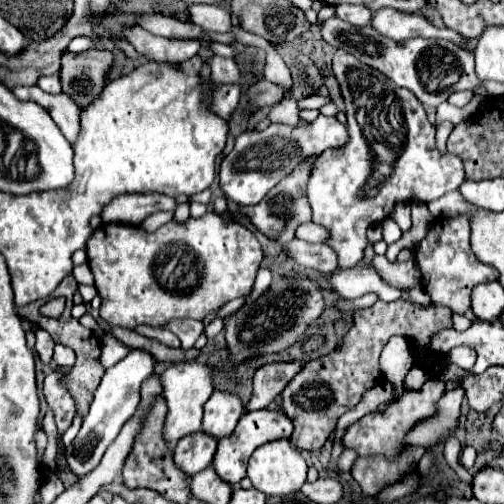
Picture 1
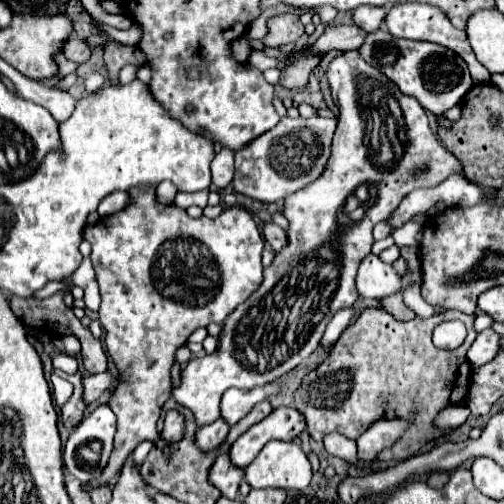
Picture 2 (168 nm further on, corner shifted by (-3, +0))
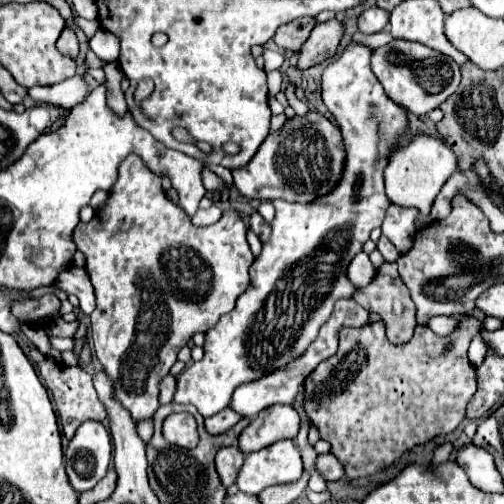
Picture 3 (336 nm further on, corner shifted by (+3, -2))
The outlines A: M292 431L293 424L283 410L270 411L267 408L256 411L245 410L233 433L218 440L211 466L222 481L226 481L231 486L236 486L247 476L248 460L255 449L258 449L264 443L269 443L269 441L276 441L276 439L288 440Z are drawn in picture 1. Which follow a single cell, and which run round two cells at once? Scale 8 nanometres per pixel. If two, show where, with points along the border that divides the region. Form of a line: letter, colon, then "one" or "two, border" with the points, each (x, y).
A: one

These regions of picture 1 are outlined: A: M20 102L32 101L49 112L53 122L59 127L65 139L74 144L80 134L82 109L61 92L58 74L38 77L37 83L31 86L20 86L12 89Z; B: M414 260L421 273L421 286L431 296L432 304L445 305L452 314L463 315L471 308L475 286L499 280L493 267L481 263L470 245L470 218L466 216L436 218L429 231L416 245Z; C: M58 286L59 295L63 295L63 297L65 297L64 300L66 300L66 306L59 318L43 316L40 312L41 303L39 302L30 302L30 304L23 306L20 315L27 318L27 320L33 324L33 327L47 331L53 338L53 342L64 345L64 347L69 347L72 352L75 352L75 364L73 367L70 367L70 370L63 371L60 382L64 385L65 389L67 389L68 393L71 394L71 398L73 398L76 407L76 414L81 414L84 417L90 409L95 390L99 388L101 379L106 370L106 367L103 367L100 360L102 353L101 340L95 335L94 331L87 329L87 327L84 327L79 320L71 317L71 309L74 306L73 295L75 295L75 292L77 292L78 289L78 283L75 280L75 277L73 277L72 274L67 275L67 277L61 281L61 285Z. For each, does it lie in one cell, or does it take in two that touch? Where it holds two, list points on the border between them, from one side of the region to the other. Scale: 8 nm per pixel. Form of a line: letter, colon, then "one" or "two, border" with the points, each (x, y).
A: two, border (35, 84), (51, 94), (60, 92)
B: one
C: one

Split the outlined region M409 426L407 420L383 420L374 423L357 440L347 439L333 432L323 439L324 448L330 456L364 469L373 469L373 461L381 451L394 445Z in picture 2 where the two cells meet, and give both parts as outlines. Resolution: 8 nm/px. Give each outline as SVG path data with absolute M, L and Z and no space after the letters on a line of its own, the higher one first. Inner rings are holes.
M383 420L374 423L357 439L357 461L376 460L381 451L394 445L394 442L404 434L407 426L407 420Z
M333 432L323 439L324 448L330 456L338 457L345 462L364 469L373 469L373 461L357 461L357 440L347 439L346 436L338 432Z

